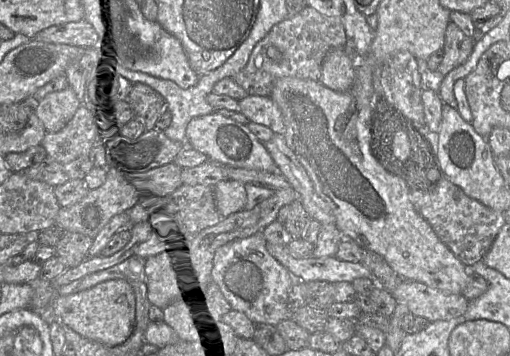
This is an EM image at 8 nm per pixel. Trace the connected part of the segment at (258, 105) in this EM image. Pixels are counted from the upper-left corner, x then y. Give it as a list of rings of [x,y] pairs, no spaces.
[[[249,95],[239,100],[240,111],[251,121],[270,128],[274,133],[285,133],[282,113],[270,96]]]

